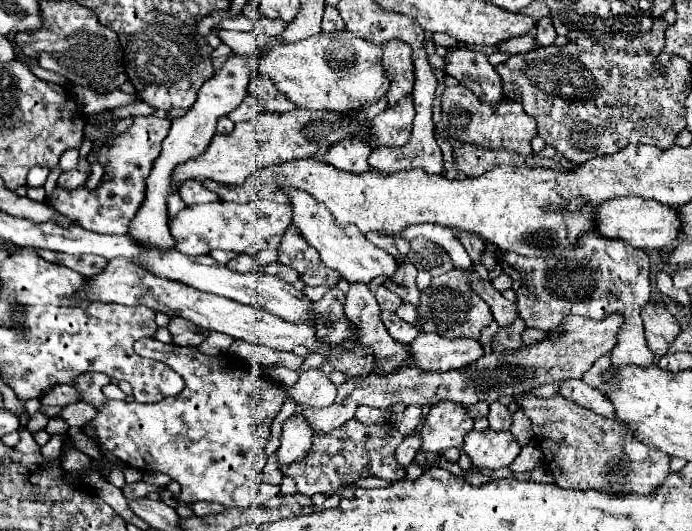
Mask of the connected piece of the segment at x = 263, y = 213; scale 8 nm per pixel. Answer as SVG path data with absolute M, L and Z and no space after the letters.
M255 200L249 204L235 202L211 202L183 208L171 222L171 234L175 248L183 254L209 254L213 248L233 250L239 254L255 256L259 250L277 248L283 232L291 224L291 206L269 200Z

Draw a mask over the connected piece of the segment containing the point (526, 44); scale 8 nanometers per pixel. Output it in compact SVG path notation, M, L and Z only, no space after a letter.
M533 34L517 36L517 38L507 40L507 42L501 42L501 44L497 46L497 50L499 50L499 52L507 52L509 56L511 56L511 54L529 52L529 50L533 50L533 48L537 48L537 46L535 46L535 36L533 36Z

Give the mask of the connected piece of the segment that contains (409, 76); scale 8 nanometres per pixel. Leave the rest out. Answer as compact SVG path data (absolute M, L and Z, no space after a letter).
M397 40L389 42L383 48L383 68L391 80L387 100L389 100L389 106L395 106L401 98L413 92L413 84L415 84L413 58L411 58L409 46Z

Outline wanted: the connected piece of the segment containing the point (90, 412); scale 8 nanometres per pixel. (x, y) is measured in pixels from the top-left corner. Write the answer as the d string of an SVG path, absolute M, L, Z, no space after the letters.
M81 400L81 402L75 402L75 404L65 406L59 416L65 418L65 422L67 422L71 428L81 428L81 426L85 426L89 420L93 420L93 416L97 416L97 408L93 408L93 404L85 404L85 402Z

